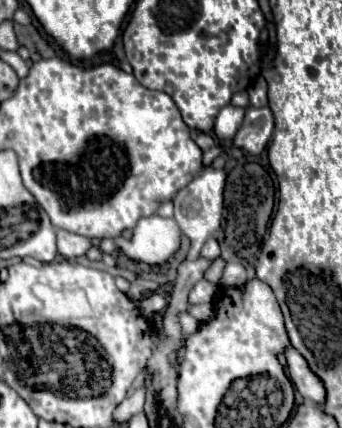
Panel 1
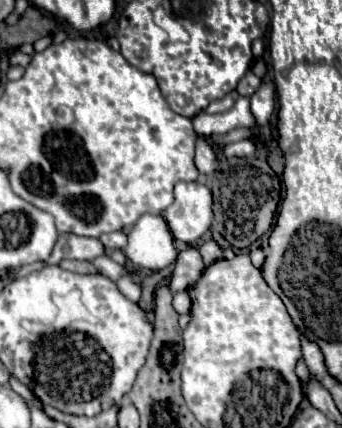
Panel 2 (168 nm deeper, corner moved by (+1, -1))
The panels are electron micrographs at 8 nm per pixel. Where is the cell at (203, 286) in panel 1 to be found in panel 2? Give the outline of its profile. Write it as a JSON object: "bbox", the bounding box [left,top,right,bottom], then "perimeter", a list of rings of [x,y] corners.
{"bbox":[173,290,191,314],"perimeter":[[[187,290],[175,294],[175,298],[173,298],[173,308],[175,308],[179,314],[187,314],[187,312],[191,310],[191,296],[189,296]]]}

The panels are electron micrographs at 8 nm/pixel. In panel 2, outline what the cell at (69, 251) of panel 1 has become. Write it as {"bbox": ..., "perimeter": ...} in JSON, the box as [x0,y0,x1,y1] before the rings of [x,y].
{"bbox":[47,234,105,264],"perimeter":[[[61,234],[47,264],[59,264],[63,258],[95,260],[101,254],[105,254],[105,246],[97,238],[87,238],[87,236],[77,236],[77,234]]]}

